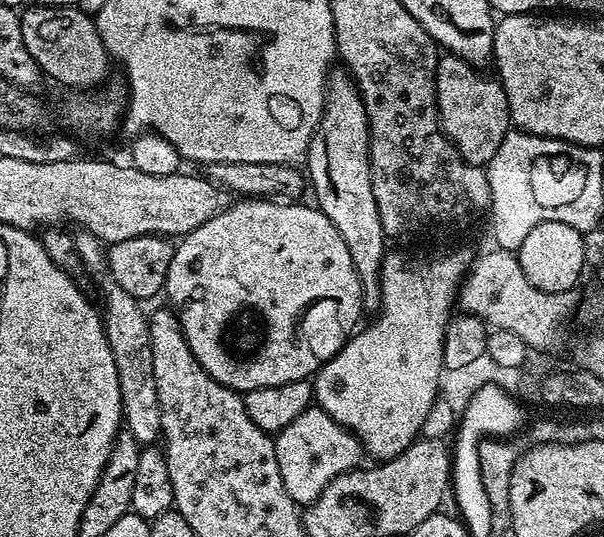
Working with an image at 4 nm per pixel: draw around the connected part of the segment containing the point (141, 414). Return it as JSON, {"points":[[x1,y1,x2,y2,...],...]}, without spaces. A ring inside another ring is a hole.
{"points":[[79,229,74,232,76,252,79,253,84,274,88,274,98,285,103,295,102,323,107,333,108,345,111,347,112,357,115,359,116,372,119,376,121,414,124,428,132,433,138,443,142,445,154,444,161,433,162,415,159,409,159,397,156,392,155,375,152,372,151,339,146,312,143,313,142,304,129,293,124,292,110,275,109,254,106,244,95,237,90,231]]}

